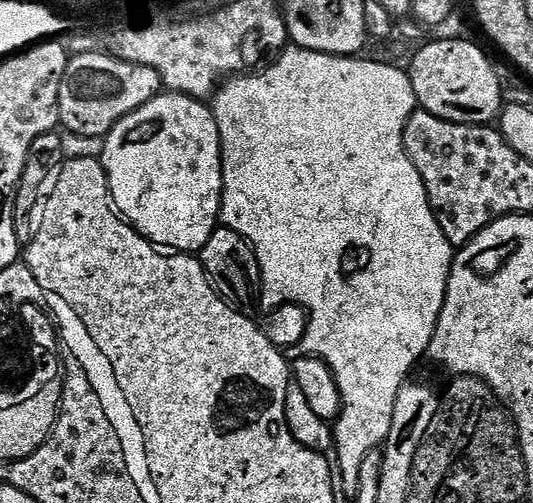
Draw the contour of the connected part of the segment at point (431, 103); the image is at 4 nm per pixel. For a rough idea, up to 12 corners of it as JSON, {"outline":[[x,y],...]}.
{"outline":[[431,41],[409,66],[415,100],[490,126],[504,86],[471,41]]}

